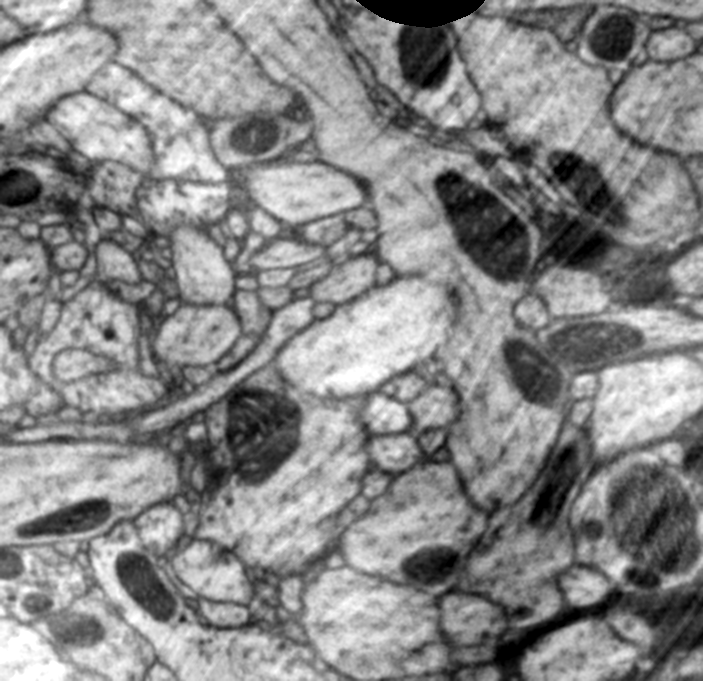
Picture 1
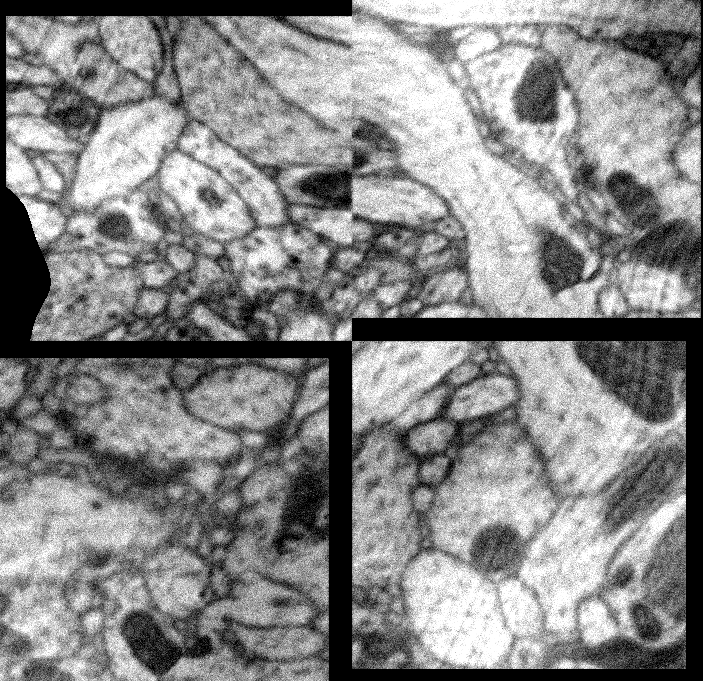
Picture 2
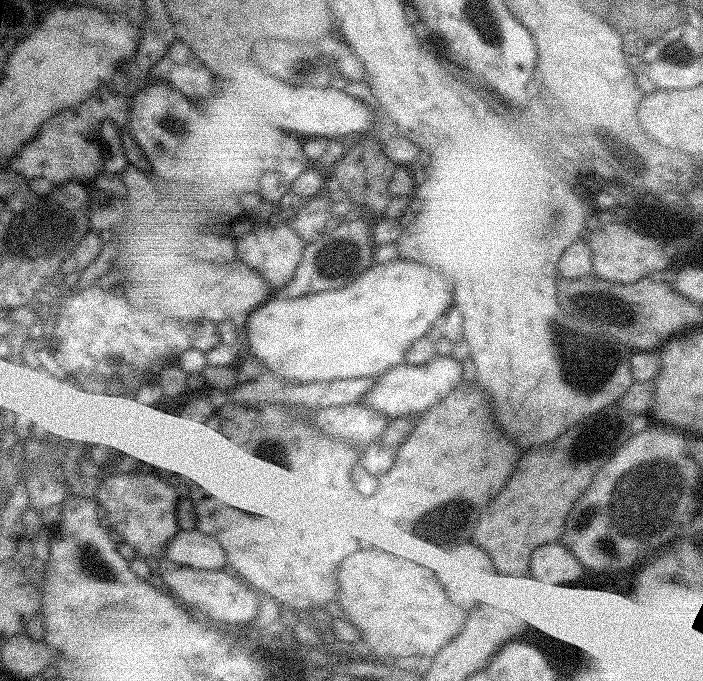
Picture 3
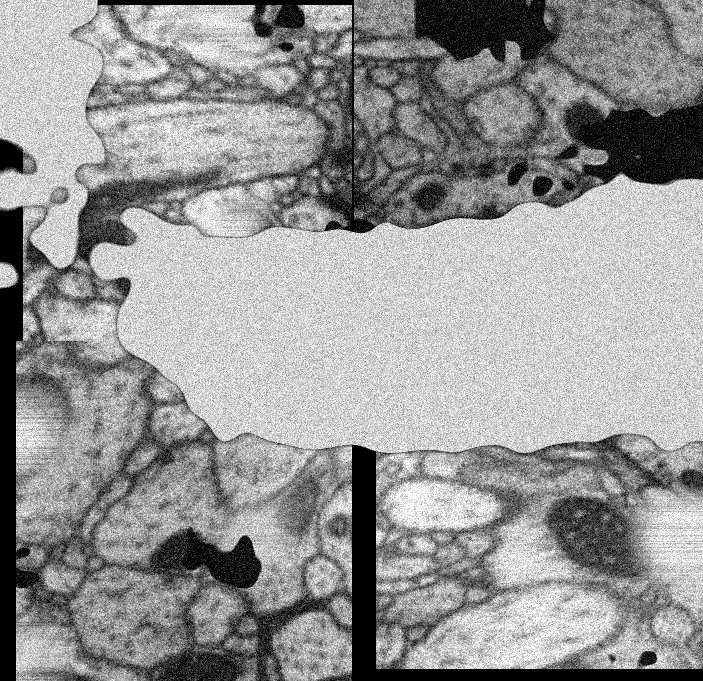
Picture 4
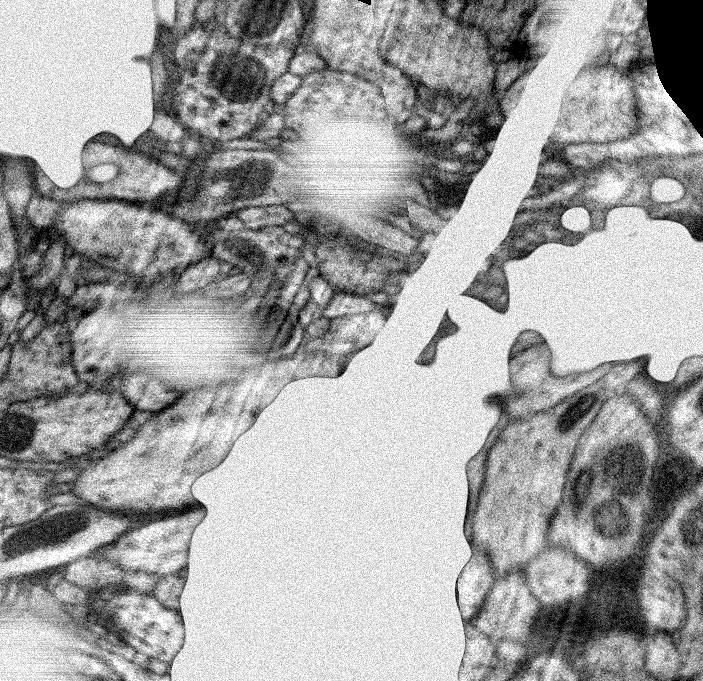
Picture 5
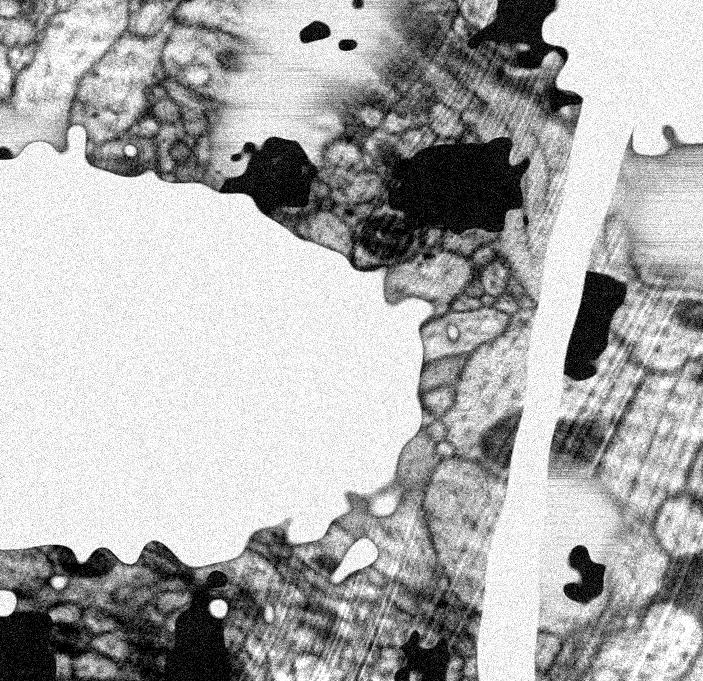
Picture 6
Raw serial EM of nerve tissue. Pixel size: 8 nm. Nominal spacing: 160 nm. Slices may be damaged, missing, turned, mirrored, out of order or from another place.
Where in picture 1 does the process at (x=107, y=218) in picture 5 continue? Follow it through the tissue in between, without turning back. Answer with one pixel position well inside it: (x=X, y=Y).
(x=97, y=130)

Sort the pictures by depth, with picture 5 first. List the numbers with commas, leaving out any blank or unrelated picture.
5, 6, 3, 2, 1, 4

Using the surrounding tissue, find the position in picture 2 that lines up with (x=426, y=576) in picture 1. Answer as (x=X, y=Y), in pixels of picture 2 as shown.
(x=490, y=569)

